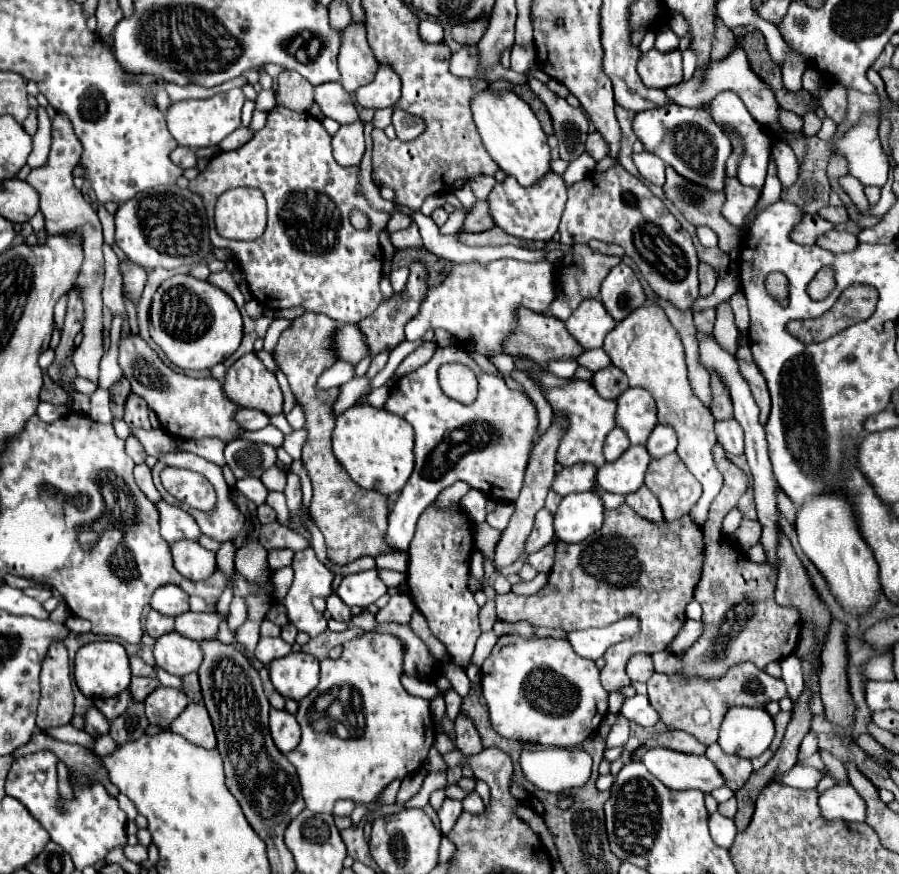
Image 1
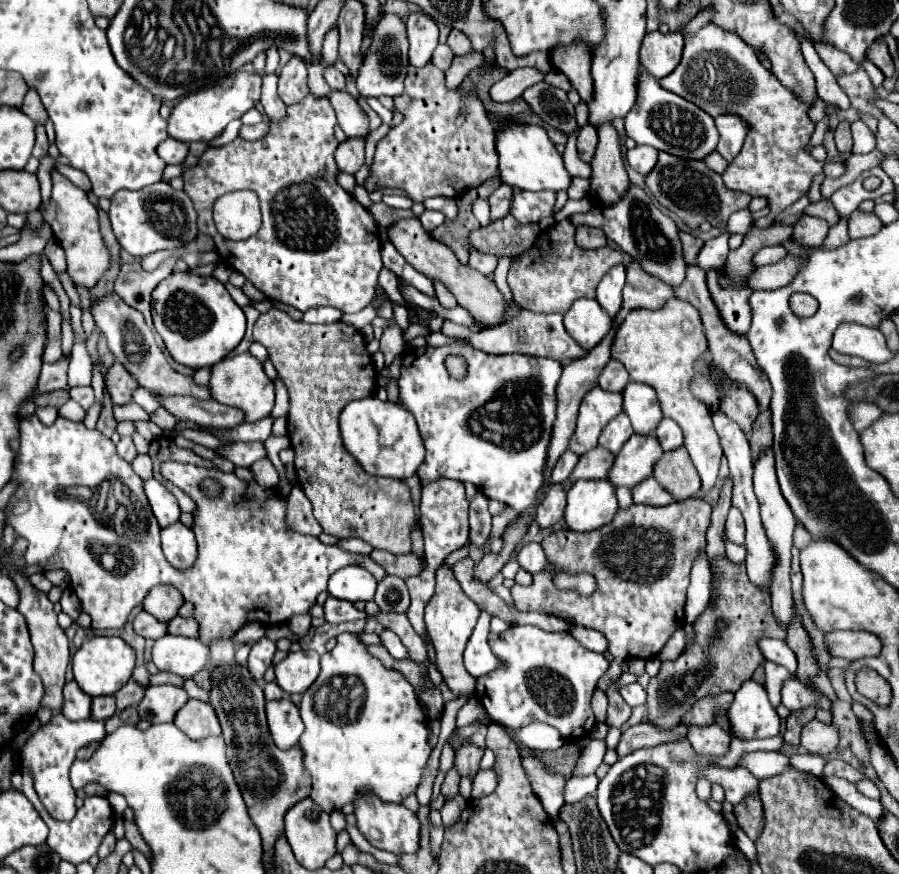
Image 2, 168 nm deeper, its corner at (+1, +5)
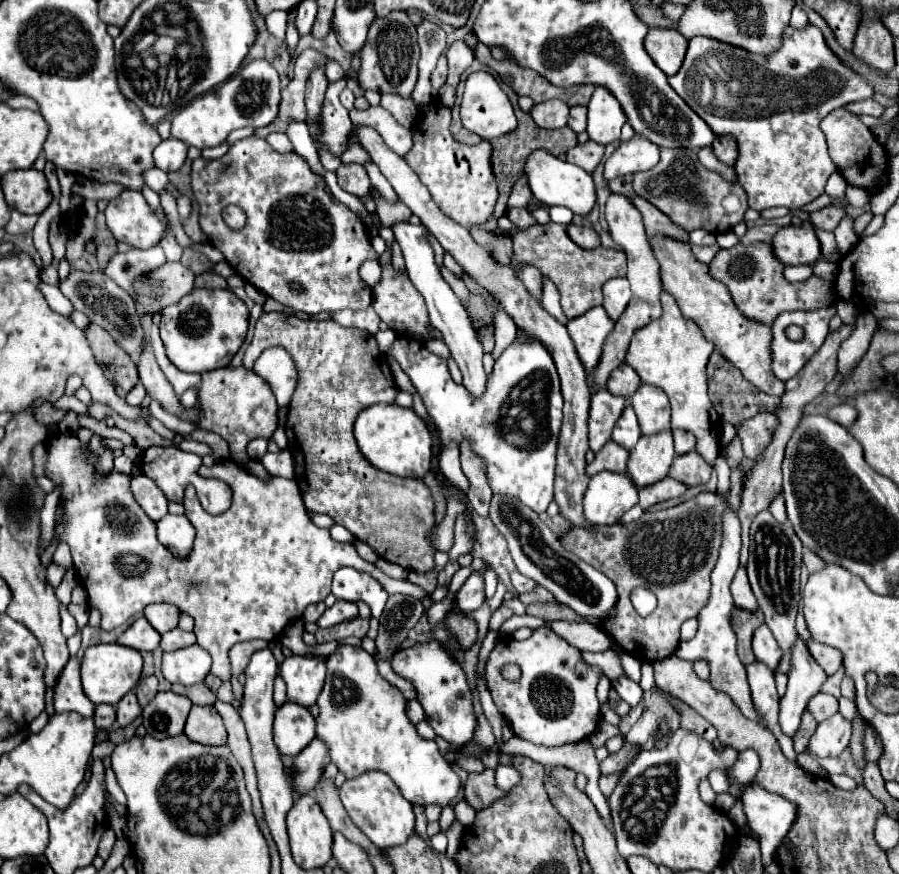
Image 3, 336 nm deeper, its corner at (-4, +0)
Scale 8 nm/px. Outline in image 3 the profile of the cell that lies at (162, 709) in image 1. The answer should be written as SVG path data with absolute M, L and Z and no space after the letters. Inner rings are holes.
M161 691L147 705L147 709L143 709L143 725L155 739L181 735L189 709L191 701L175 695L173 691Z

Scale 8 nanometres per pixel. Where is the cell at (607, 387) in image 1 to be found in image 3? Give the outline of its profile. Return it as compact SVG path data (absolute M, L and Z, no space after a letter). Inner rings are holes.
M623 363L619 369L611 371L605 387L611 395L621 395L621 397L629 399L639 389L639 385L641 385L641 379L635 373L635 369L631 369L627 363Z

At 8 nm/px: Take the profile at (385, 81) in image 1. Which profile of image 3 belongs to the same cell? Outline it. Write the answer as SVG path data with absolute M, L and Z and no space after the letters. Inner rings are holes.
M391 11L387 17L377 17L371 23L369 37L359 51L361 67L357 71L357 81L363 89L373 89L379 93L399 93L409 97L417 83L417 61L419 45L415 41L417 31L413 21L405 11Z

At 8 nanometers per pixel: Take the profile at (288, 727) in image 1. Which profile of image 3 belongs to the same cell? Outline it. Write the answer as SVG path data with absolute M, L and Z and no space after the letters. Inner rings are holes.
M285 703L275 713L275 745L281 755L295 757L315 739L315 717L307 707Z

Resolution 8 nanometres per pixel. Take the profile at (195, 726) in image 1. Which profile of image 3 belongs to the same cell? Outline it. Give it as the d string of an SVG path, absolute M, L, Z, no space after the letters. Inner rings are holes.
M193 705L187 717L185 735L191 741L203 743L203 745L225 745L227 743L227 731L215 707Z

